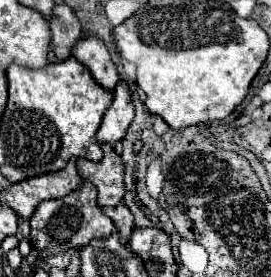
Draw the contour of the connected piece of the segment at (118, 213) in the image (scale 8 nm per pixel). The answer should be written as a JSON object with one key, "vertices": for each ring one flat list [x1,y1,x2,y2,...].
{"vertices":[[120,203,120,205,116,205,116,207,104,207,102,211,114,221,114,225,116,225,116,229,118,229,118,233,120,233,120,241,122,241,124,245,128,245,130,233,132,233,132,229,134,229,134,217,132,217,130,209,126,209,126,205]]}

